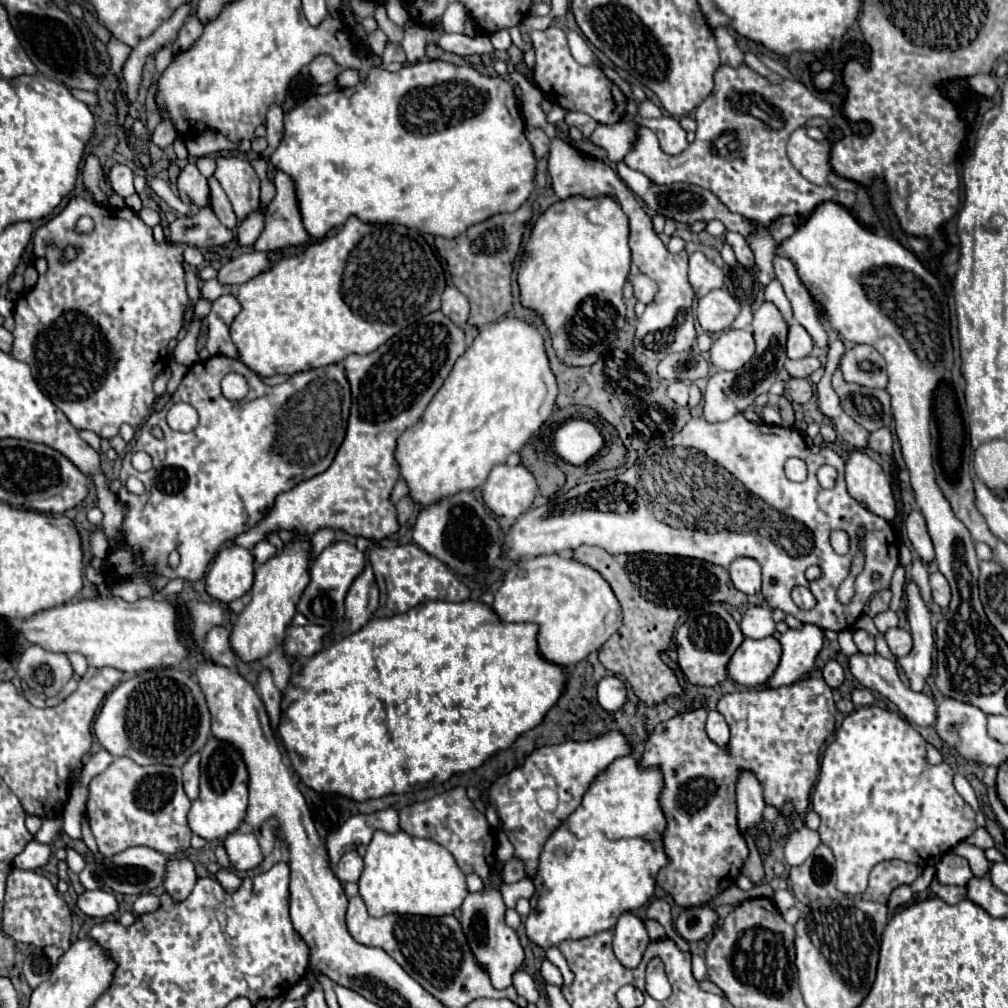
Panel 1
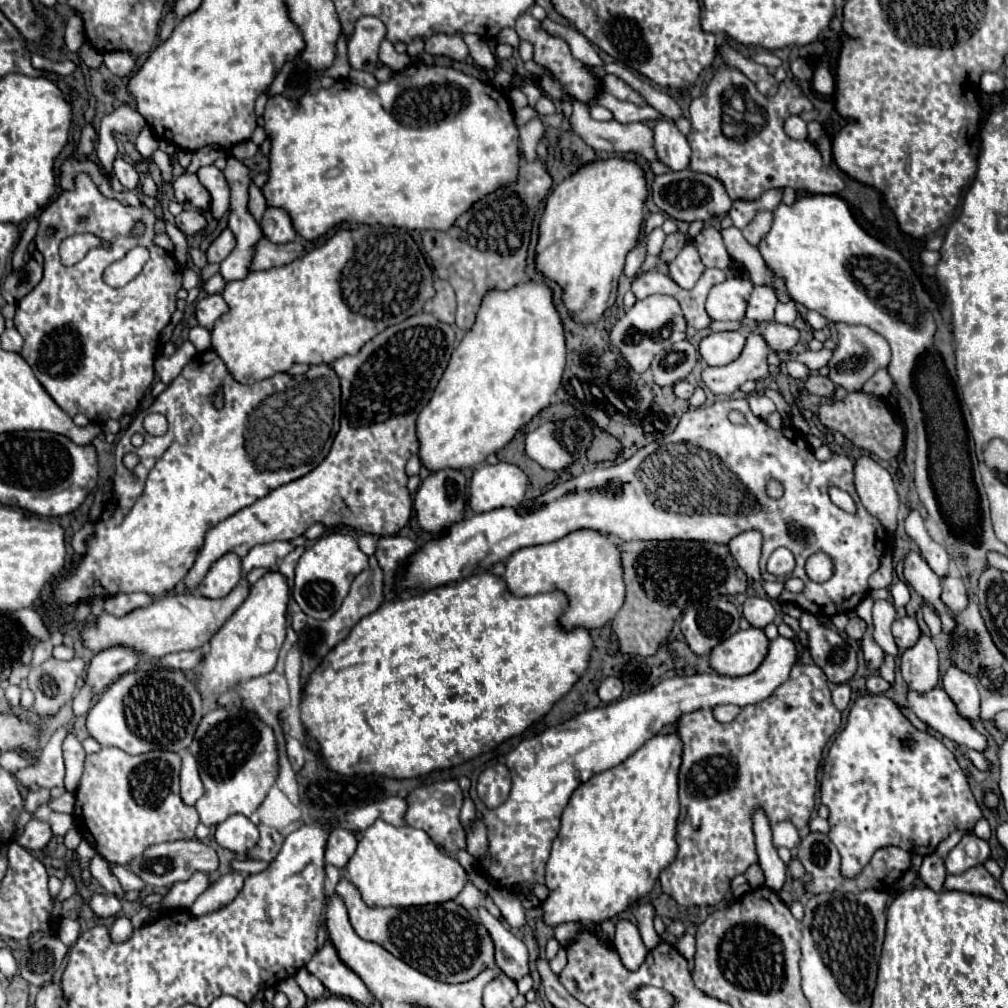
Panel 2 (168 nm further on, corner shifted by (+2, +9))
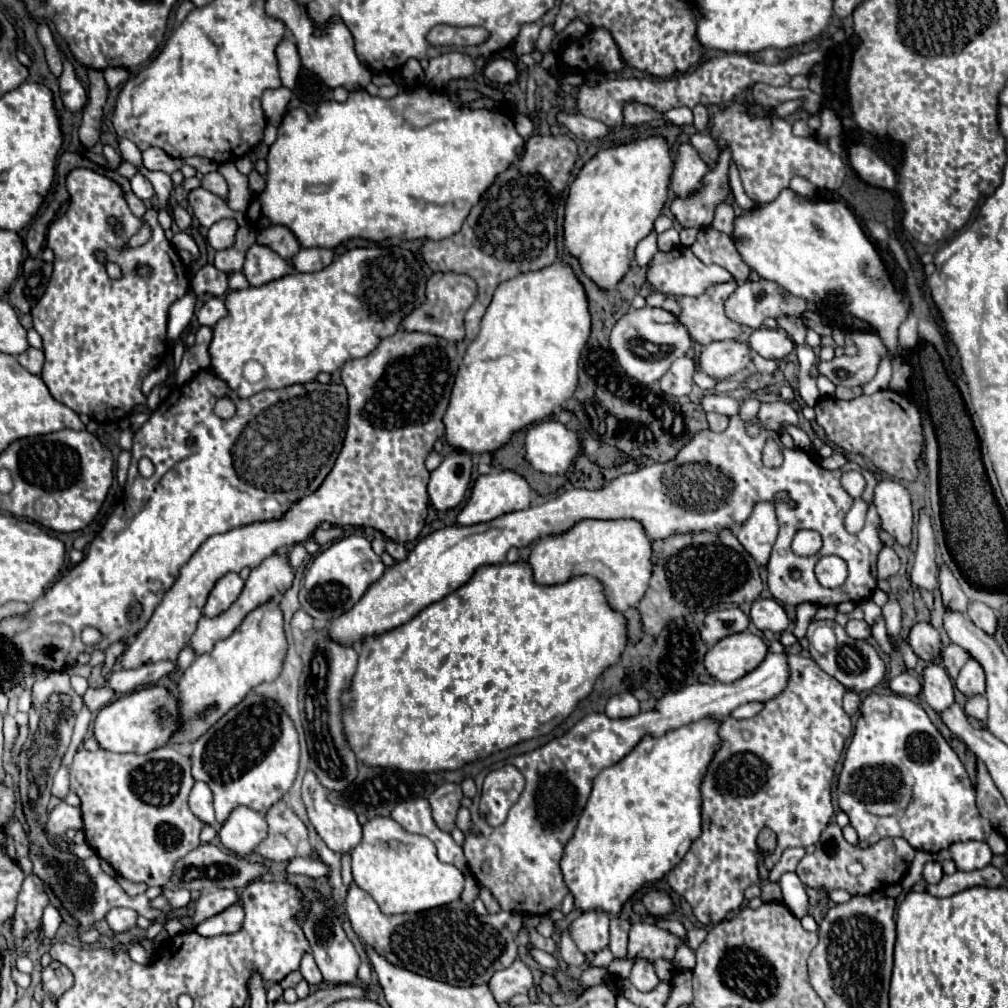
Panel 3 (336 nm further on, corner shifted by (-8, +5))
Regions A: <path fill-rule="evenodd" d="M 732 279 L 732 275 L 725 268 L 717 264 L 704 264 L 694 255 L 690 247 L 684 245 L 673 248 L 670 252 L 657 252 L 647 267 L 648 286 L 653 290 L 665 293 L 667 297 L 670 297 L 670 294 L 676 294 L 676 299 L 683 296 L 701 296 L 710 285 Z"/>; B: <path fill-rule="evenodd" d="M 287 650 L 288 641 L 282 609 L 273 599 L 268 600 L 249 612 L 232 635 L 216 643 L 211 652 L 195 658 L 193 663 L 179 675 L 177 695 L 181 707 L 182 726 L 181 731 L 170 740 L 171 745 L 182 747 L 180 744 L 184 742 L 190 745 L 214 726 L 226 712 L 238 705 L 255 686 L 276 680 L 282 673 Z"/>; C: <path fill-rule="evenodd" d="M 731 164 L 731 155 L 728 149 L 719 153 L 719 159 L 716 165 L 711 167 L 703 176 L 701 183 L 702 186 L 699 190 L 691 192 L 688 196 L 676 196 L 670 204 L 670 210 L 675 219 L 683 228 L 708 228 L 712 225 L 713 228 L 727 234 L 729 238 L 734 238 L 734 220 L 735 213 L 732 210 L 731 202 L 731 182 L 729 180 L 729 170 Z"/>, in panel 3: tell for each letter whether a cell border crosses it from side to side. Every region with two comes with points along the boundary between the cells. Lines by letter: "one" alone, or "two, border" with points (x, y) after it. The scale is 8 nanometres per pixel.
A: one
B: one
C: two, border (729, 201), (722, 202), (715, 209), (711, 224)

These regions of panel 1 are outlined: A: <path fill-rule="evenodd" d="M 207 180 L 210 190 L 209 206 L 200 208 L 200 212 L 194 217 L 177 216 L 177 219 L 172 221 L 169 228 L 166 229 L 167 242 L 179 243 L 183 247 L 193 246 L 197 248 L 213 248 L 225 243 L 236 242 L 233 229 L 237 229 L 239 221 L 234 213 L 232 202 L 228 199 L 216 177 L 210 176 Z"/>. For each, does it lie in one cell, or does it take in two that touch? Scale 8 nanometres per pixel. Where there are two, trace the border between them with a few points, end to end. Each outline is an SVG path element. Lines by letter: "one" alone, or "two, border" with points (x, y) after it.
A: two, border (210, 206), (215, 216), (232, 229)

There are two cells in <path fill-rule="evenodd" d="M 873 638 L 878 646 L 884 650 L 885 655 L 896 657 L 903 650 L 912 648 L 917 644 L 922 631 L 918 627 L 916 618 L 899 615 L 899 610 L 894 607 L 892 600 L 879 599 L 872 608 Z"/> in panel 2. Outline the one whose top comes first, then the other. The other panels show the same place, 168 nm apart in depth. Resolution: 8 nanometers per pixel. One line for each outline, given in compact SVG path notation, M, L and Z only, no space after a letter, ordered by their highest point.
M879 599L874 602L872 608L873 626L871 627L873 629L873 638L878 646L884 650L885 655L892 657L902 653L891 631L898 615L899 610L894 607L892 600Z
M912 613L909 616L904 616L904 618L902 618L902 615L898 615L897 620L892 625L891 631L901 651L912 648L913 645L917 644L922 635L922 631L918 626L918 622L916 622L916 618Z

